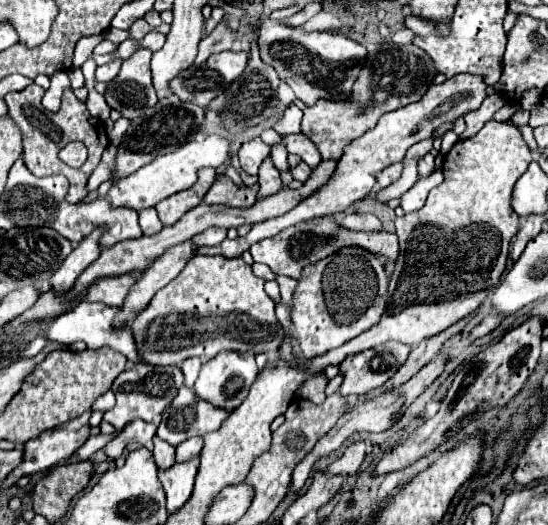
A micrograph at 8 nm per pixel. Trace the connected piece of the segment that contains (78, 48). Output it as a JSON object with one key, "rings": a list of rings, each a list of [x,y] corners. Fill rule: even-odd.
{"rings":[[[87,36],[80,39],[74,49],[73,66],[81,67],[81,65],[91,58],[94,48],[103,40],[103,36]]]}

